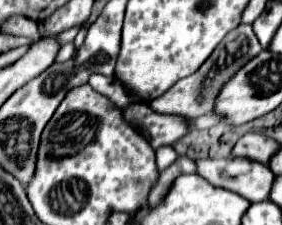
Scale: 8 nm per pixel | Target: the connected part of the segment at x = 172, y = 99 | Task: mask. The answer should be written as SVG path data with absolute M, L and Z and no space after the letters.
M239 25L239 27L235 27L235 31L229 31L225 35L223 43L219 43L219 47L211 53L211 59L207 59L207 63L203 63L203 67L199 67L199 71L195 71L195 75L189 75L187 79L181 79L179 83L175 83L175 87L171 87L171 91L167 91L167 95L161 95L159 99L151 101L149 107L155 113L179 115L185 119L195 119L199 115L205 115L211 111L211 99L215 99L215 91L219 91L219 87L223 87L223 83L227 83L227 79L231 79L231 75L235 75L235 71L239 71L239 67L243 67L243 63L247 63L261 51L263 51L263 47L255 39L251 25Z

